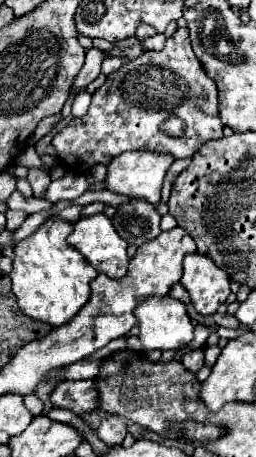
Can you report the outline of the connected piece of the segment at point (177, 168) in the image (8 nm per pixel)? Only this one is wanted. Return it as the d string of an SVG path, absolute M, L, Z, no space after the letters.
M184 158L184 159L178 159L175 160L172 163L172 166L170 166L166 178L164 179L164 184L162 187L162 193L170 193L172 186L173 186L173 181L175 178L178 176L179 173L181 173L184 169L186 169L192 161L192 158Z

